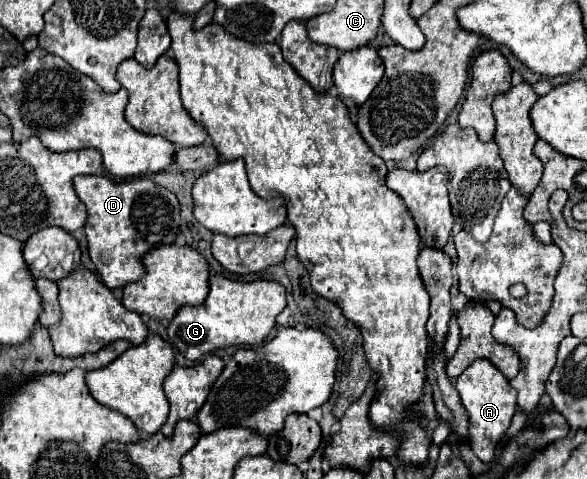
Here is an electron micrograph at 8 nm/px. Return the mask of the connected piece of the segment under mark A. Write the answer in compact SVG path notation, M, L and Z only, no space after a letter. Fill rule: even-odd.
M476 360L472 362L456 380L456 390L460 394L460 402L468 412L468 432L470 432L470 446L472 452L482 460L490 462L494 458L494 450L504 438L510 420L516 412L516 392L510 388L506 376L490 362L490 360Z

